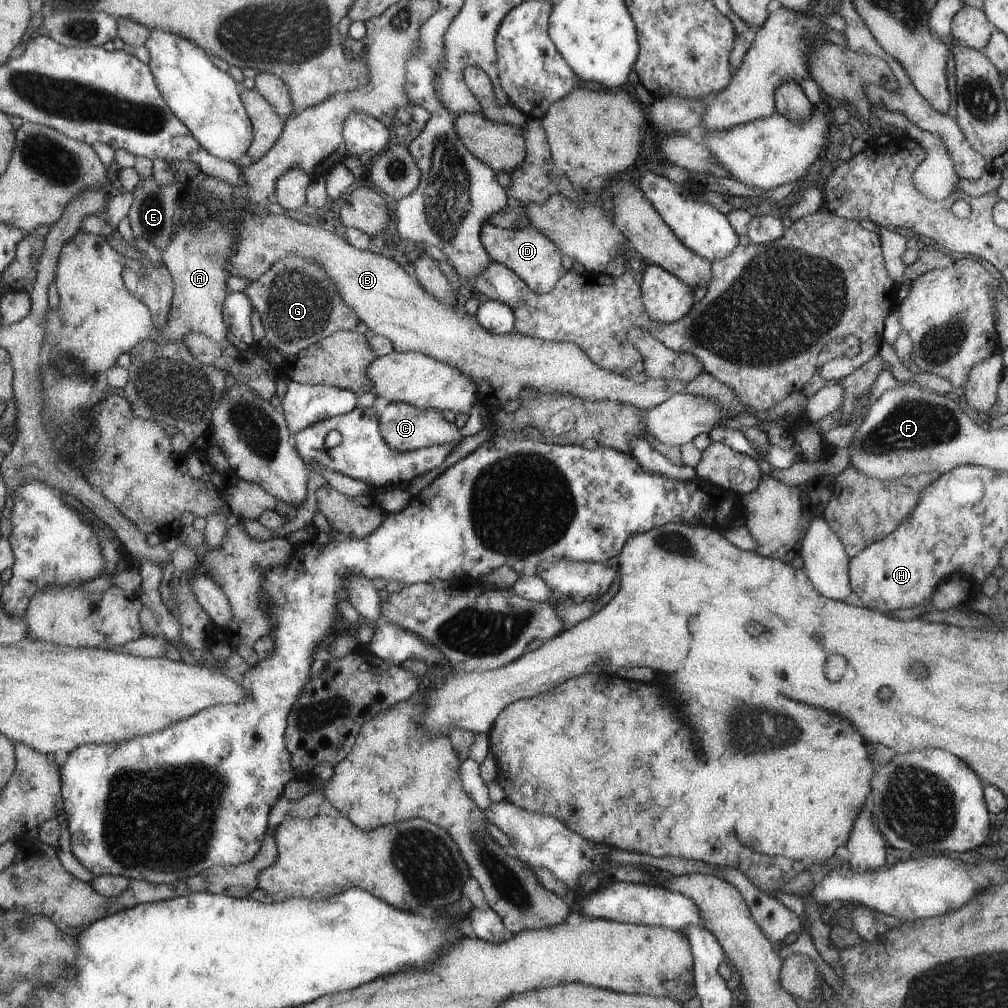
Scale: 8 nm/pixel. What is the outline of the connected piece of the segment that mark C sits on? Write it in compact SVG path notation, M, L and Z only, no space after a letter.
M389 403L386 406L379 418L379 431L386 444L389 444L394 451L400 452L443 445L444 443L456 443L464 439L462 432L454 426L454 422L448 422L442 416L442 411L420 410L406 403Z

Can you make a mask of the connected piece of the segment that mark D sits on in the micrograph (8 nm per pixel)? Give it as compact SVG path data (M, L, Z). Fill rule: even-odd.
M486 221L481 228L481 241L492 260L512 269L535 293L543 295L552 291L567 273L562 266L559 246L535 226L502 229Z

